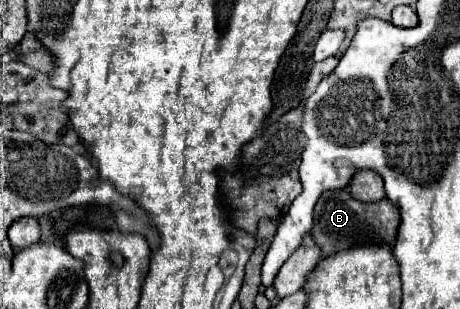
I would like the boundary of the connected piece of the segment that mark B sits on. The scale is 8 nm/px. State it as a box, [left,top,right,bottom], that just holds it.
[312,188,400,256]

